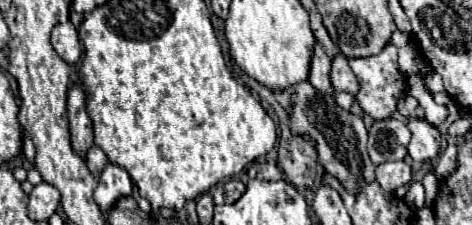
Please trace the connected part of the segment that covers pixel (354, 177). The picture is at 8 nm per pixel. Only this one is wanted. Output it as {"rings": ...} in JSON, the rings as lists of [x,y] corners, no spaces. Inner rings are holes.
{"rings":[[[303,81],[287,89],[293,99],[291,131],[295,135],[309,133],[317,141],[317,155],[327,173],[337,177],[349,191],[357,193],[361,183],[371,183],[375,179],[375,165],[367,155],[367,129],[361,117],[351,111],[343,111],[333,95],[319,93],[309,81]]]}

